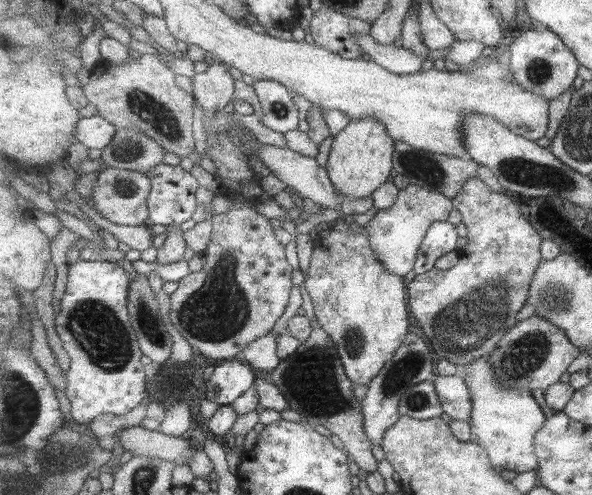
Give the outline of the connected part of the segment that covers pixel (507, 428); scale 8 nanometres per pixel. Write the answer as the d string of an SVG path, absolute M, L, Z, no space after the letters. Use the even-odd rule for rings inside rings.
M476 359L464 366L464 372L463 378L473 395L473 414L469 421L473 427L471 442L483 446L493 465L500 465L517 473L537 471L539 457L535 451L535 438L547 422L547 415L543 407L535 401L533 390L503 388L497 382L494 367L489 359Z

